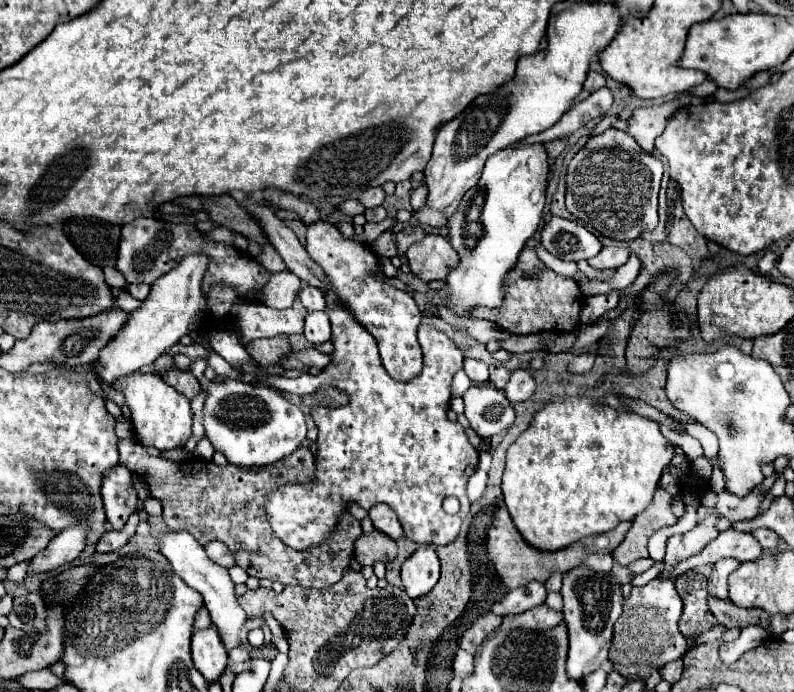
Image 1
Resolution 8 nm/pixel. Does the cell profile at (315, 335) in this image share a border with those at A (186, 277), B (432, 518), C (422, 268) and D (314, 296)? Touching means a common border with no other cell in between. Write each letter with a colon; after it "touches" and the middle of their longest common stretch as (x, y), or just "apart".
A: apart
B: touches (330, 324)
C: apart
D: touches (317, 310)

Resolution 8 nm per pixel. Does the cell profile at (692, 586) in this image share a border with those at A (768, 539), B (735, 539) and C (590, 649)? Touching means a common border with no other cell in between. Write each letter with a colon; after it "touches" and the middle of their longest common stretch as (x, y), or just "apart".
A: apart
B: touches (685, 571)
C: apart

